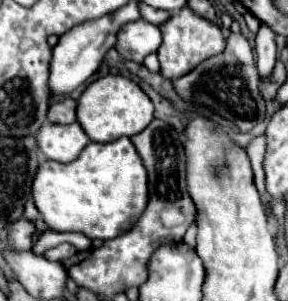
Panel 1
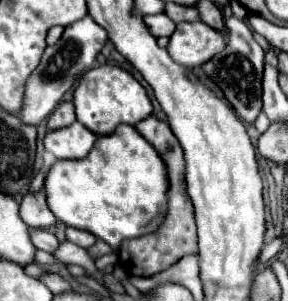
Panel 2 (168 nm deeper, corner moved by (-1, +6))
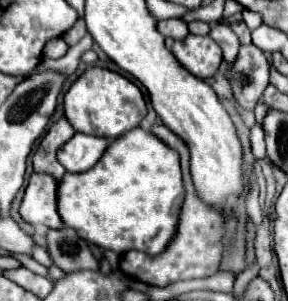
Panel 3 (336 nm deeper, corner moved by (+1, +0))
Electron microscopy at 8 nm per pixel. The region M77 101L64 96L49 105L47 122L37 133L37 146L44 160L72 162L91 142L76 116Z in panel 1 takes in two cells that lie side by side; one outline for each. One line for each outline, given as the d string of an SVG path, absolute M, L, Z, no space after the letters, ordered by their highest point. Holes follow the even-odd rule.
M64 96L60 101L49 105L47 121L52 124L73 124L77 121L76 109L77 101Z
M47 121L41 126L37 137L40 156L44 160L62 163L72 162L91 142L78 121L73 124L52 124Z

